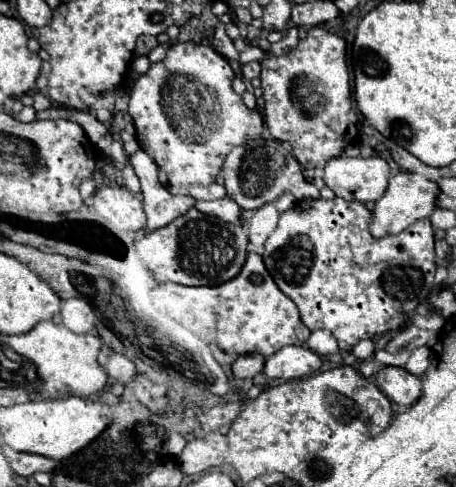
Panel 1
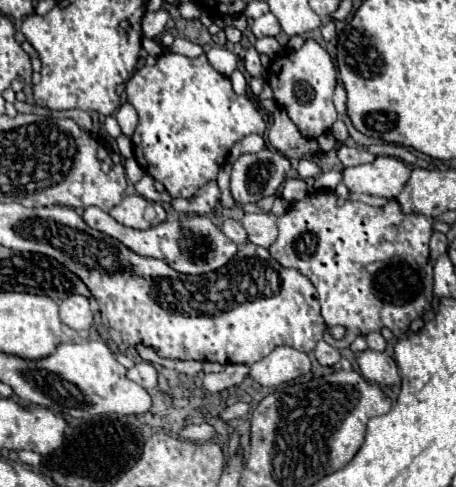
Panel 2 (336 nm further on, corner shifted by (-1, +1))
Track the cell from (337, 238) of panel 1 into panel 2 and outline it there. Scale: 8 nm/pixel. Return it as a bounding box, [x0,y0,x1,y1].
[268,192,434,350]

